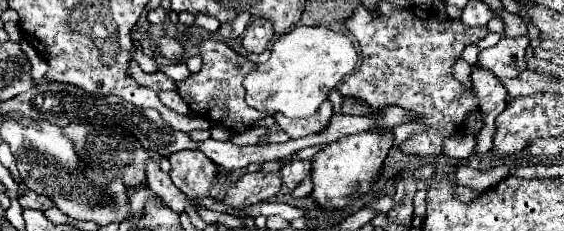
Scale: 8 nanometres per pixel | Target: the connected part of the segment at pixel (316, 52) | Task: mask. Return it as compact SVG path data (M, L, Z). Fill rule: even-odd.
M292 27L272 45L270 61L256 65L244 79L246 103L266 115L284 113L286 117L310 117L328 99L330 91L354 71L358 51L354 43L326 27Z

